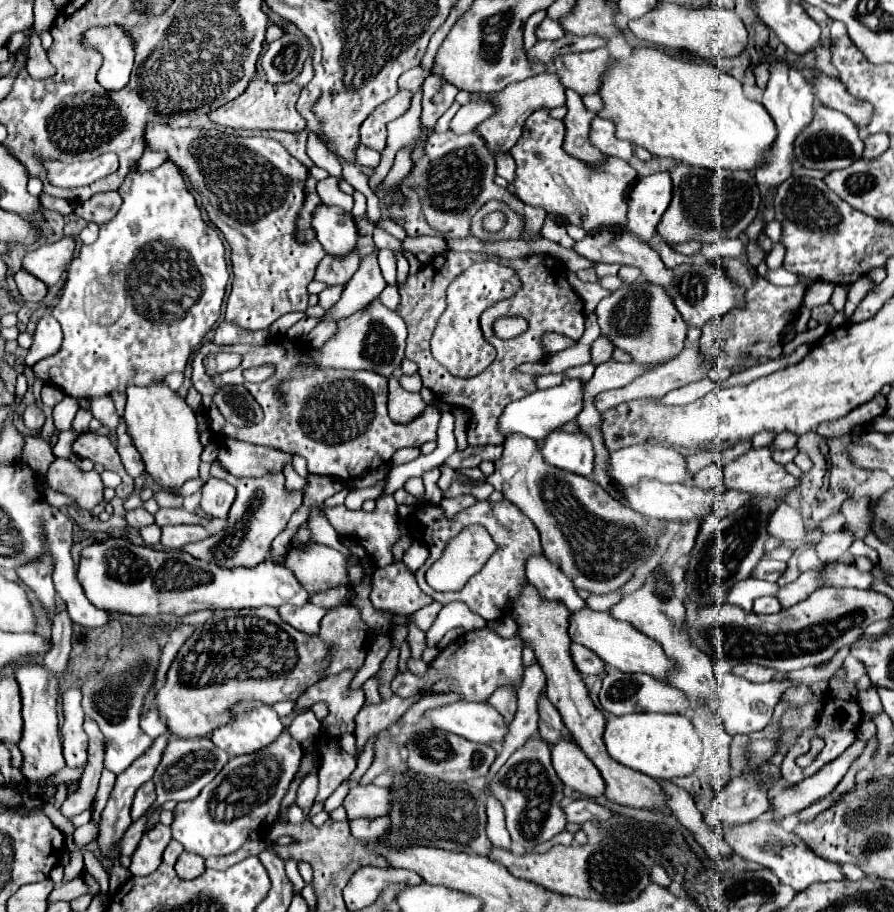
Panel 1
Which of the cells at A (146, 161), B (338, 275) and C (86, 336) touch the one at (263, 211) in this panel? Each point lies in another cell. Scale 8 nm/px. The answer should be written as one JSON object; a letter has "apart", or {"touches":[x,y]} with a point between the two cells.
{"A":{"touches":[157,151]},"B":{"touches":[318,264]},"C":{"touches":[176,166]}}

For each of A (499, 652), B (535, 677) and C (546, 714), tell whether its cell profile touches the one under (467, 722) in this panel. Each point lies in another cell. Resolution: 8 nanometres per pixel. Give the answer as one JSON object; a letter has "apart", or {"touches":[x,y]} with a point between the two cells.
{"A":{"touches":[473,701]},"B":{"touches":[504,737]},"C":"apart"}

